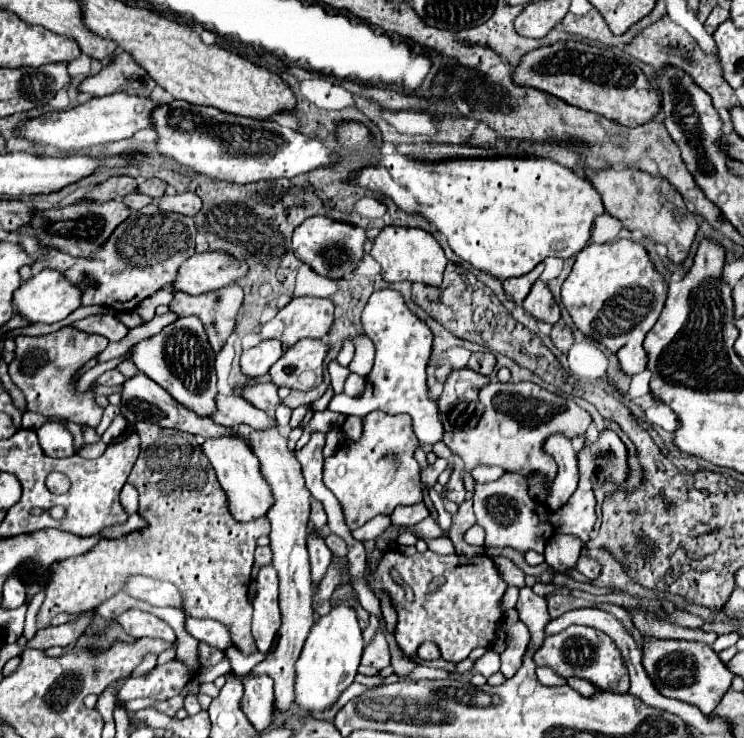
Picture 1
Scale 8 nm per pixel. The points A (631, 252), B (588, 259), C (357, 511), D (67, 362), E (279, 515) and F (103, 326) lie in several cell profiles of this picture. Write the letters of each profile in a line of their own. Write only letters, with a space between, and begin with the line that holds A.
A B
C
D
E
F

